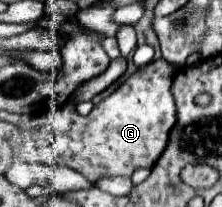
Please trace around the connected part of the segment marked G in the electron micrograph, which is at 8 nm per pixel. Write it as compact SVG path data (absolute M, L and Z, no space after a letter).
M159 58L131 74L125 84L99 102L89 116L79 116L71 102L63 104L51 112L47 126L25 134L23 144L19 146L19 160L67 166L91 182L115 176L131 178L137 168L153 168L167 148L171 126L175 126L175 98L171 94L171 84L173 68L167 60Z

